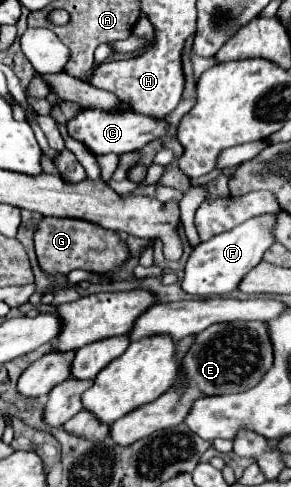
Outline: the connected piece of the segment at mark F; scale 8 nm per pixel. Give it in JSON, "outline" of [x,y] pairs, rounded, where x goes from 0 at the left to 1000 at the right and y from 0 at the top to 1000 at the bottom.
{"outline":[[[880,444],[866,452],[845,452],[818,468],[797,468],[784,476],[763,476],[735,485],[715,497],[694,497],[674,505],[639,538],[632,571],[625,571],[625,595],[660,608],[715,612],[715,608],[777,608],[804,595],[818,595],[825,575],[900,534],[907,517],[942,501],[935,485],[935,444]]]}

